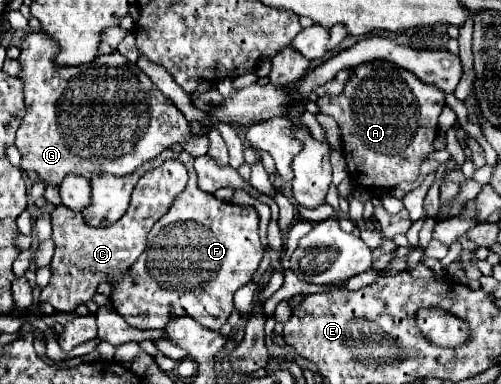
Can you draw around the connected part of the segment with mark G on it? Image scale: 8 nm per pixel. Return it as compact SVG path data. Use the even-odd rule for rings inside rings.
M32 32L26 36L20 52L20 64L24 80L24 100L26 100L26 116L16 134L16 148L22 154L20 168L26 172L38 174L44 182L58 186L70 172L76 176L92 178L98 174L112 176L128 176L138 164L158 156L164 148L180 144L194 158L204 156L210 148L206 136L196 136L190 130L184 114L154 86L154 82L132 62L128 62L122 54L114 52L108 56L96 56L94 64L82 64L74 68L58 68L54 64L54 56L58 56L58 44L46 36L46 32Z

